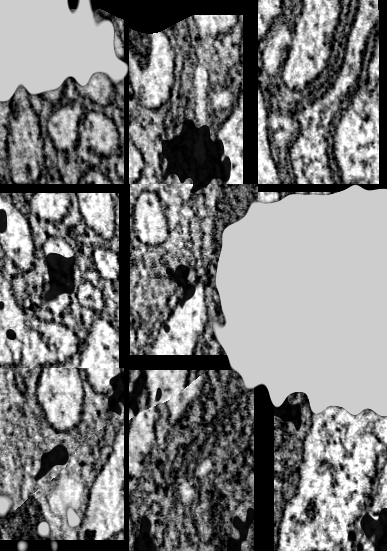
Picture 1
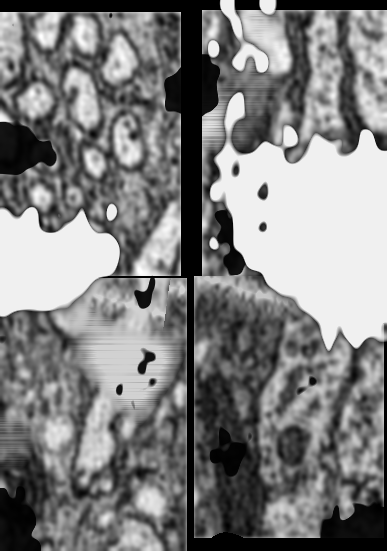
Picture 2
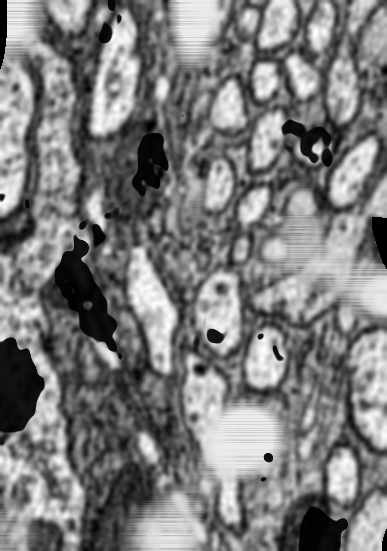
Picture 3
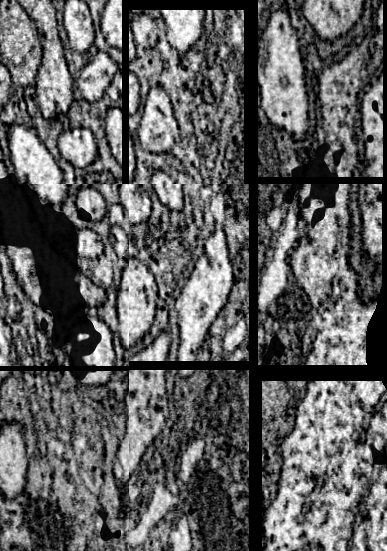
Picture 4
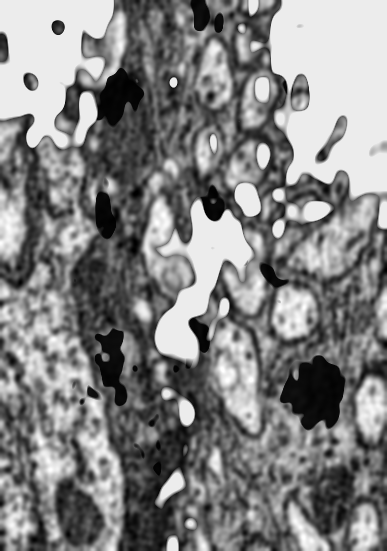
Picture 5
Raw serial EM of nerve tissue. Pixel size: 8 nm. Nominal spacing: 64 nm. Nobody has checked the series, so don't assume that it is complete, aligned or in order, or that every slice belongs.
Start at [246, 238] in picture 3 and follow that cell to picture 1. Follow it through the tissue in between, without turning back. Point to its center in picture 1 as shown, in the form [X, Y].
[89, 297]

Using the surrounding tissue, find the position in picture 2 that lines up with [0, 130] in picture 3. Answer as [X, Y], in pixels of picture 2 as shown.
[375, 60]

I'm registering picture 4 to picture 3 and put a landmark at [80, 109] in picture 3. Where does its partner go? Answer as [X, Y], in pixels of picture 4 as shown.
[318, 122]

